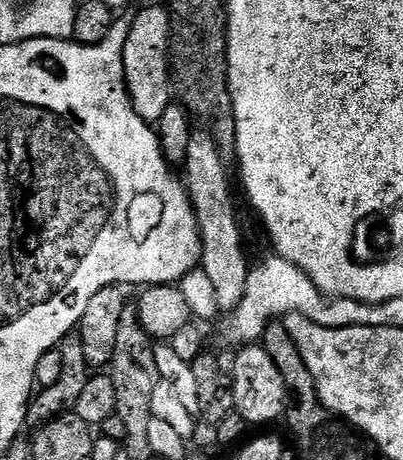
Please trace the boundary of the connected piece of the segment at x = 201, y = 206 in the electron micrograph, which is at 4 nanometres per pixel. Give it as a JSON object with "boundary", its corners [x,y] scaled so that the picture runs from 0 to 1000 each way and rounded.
{"boundary":[[[474,287],[467,337],[457,361],[457,400],[471,422],[471,448],[491,478],[491,509],[501,513],[496,583],[526,607],[526,626],[553,674],[578,674],[600,648],[610,622],[610,550],[600,543],[600,507],[591,500],[591,463],[581,457],[581,420],[571,413],[571,376],[551,326],[519,287]]]}

